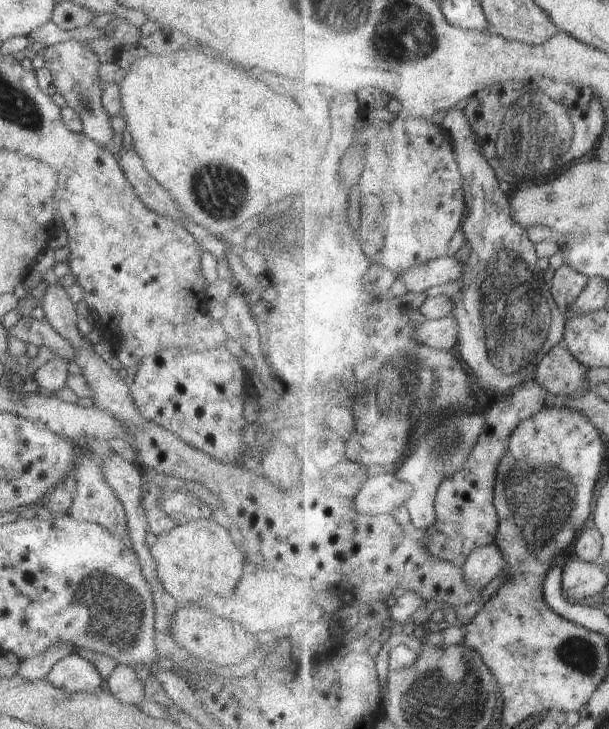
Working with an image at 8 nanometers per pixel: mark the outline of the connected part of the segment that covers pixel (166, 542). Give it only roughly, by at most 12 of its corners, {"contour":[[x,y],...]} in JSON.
{"contour":[[207,516],[150,547],[177,602],[228,596],[245,559]]}

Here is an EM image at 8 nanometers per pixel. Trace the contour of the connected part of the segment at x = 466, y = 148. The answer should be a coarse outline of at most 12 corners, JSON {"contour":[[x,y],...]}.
{"contour":[[465,110],[470,278],[454,300],[476,384],[513,395],[566,342],[535,242]]}

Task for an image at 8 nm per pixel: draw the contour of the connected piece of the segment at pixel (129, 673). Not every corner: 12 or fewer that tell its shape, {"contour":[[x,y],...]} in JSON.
{"contour":[[126,664],[108,676],[108,690],[120,702],[144,702],[141,675]]}

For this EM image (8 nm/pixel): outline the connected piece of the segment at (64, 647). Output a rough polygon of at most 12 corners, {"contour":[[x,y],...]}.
{"contour":[[59,641],[42,654],[22,661],[17,674],[24,682],[42,680],[56,662],[74,652]]}

